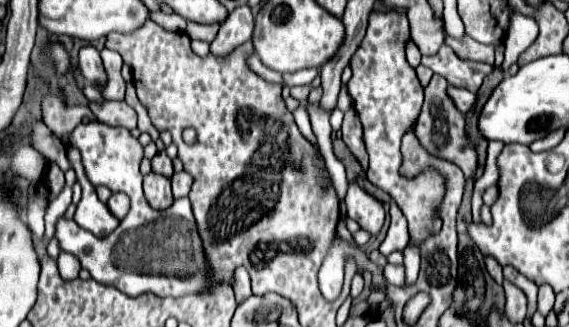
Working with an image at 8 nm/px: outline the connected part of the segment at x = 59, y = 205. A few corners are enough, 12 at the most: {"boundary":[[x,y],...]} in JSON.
{"boundary":[[66,184],[48,204],[45,214],[44,242],[52,240],[56,222],[72,202]]}

